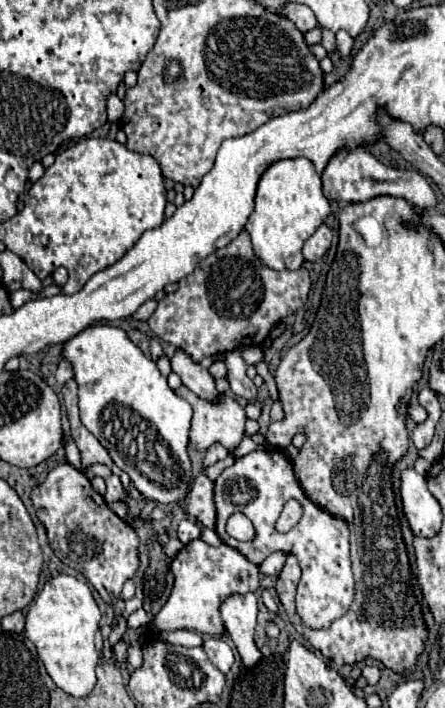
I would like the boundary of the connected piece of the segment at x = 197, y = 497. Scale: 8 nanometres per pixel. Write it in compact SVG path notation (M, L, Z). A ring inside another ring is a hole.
M203 473L195 477L195 483L189 491L187 513L193 515L203 527L215 529L217 509L215 509L215 501L213 501L213 481Z

